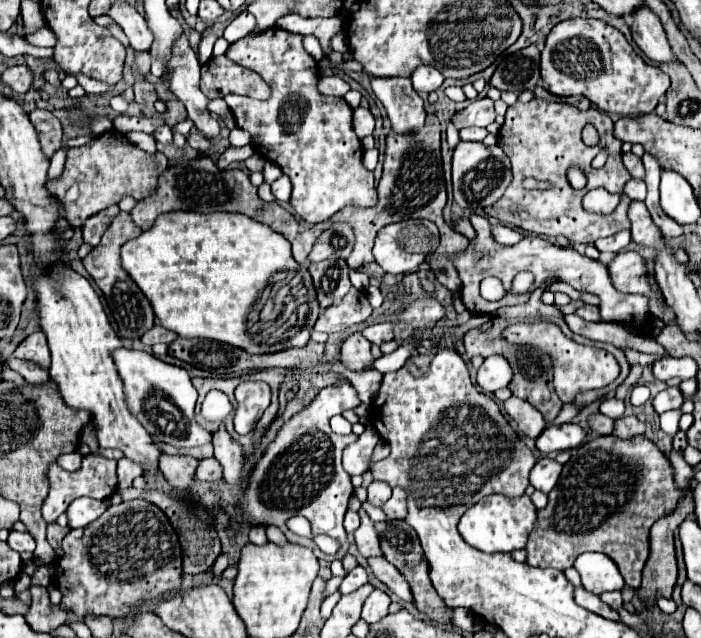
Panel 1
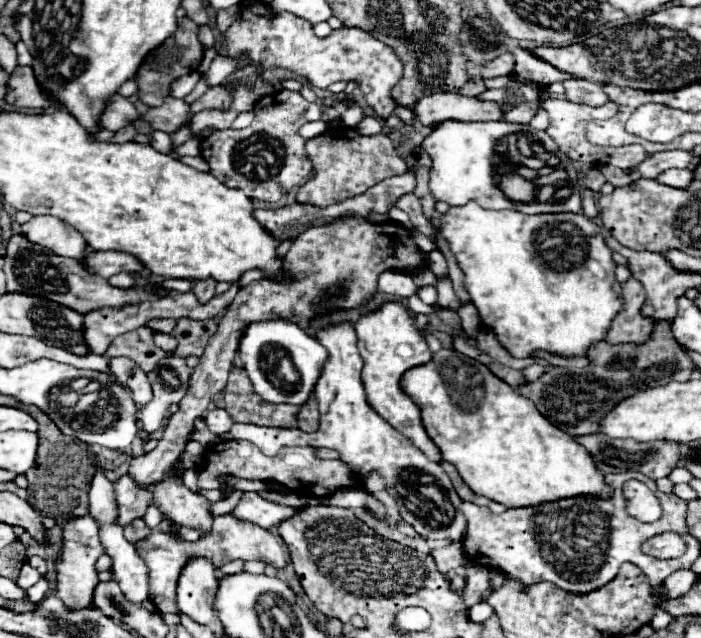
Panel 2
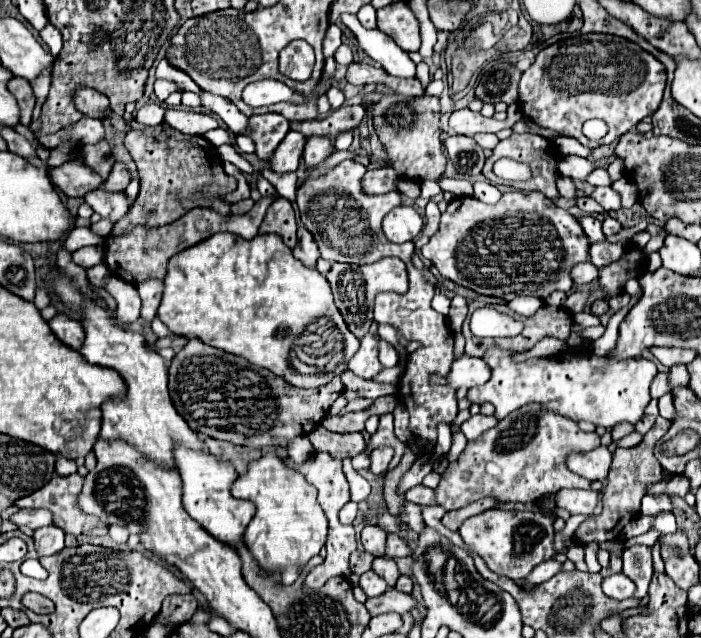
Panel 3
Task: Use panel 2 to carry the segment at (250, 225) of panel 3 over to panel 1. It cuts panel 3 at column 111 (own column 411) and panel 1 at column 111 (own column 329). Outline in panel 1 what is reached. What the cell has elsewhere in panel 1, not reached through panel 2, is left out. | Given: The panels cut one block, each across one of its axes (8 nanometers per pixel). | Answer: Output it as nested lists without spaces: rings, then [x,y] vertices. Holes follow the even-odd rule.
[[[120,212],[110,228],[104,232],[102,236],[102,242],[88,254],[82,258],[84,262],[84,268],[90,272],[90,276],[94,278],[94,282],[98,284],[98,288],[104,292],[104,298],[112,310],[112,316],[118,324],[118,332],[122,338],[130,338],[130,340],[138,340],[146,330],[154,328],[156,324],[156,318],[154,318],[154,312],[152,312],[152,306],[150,302],[144,298],[144,294],[140,292],[140,288],[134,284],[134,280],[122,270],[120,266],[120,248],[126,240],[138,236],[142,230],[134,224],[132,216],[128,212]]]

